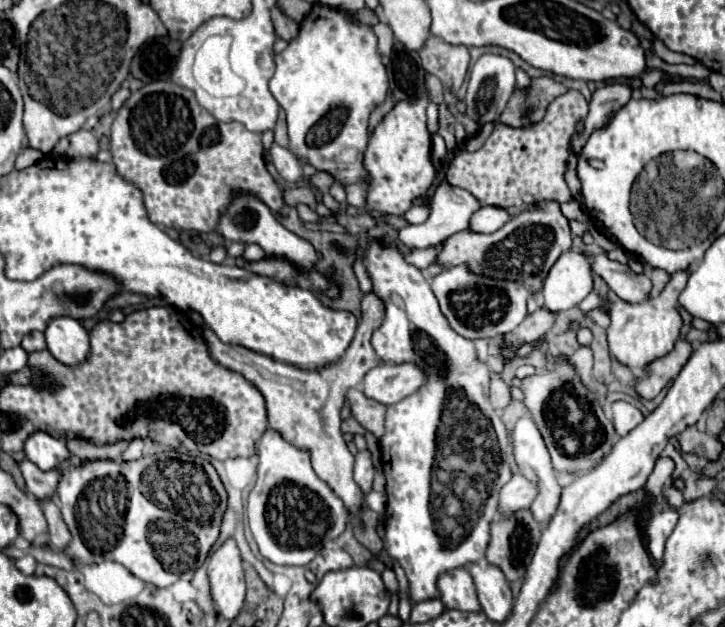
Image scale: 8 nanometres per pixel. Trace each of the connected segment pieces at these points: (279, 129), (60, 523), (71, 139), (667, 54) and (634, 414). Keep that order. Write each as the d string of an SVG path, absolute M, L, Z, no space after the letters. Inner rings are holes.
M280 113L276 129L274 129L274 141L280 147L288 147L288 135L286 135L286 121L284 121L284 113Z
M44 501L40 503L42 505L42 511L44 511L44 517L48 521L48 539L50 539L50 545L58 547L62 553L66 551L68 543L72 541L72 533L68 531L64 519L62 519L62 513L60 513L60 507L54 503L54 501Z
M80 129L80 131L60 139L60 143L54 147L52 153L56 157L64 157L64 159L96 157L96 153L98 153L98 139L94 137L92 131Z
M660 39L654 41L654 51L656 55L664 61L664 63L670 63L670 65L678 65L678 63L686 63L686 65L694 65L696 59L688 57L688 55L682 55L682 53L676 53L676 51L670 51Z
M616 401L610 405L610 411L612 411L612 423L614 423L614 429L620 437L628 435L642 419L644 415L640 413L640 409L632 403L626 403L626 401Z

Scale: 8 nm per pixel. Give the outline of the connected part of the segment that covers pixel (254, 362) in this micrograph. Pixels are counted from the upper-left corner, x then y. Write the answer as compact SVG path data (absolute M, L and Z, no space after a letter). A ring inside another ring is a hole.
M370 291L362 299L362 319L360 319L354 341L344 353L344 359L320 371L300 371L298 367L288 367L286 363L248 351L246 347L220 343L220 339L216 339L214 331L208 327L204 327L204 333L202 333L210 357L222 367L234 373L240 373L246 381L250 381L262 393L266 401L268 427L278 431L294 447L310 453L312 469L344 501L350 517L356 517L360 513L364 495L362 495L362 489L352 479L354 457L348 451L346 441L340 431L340 423L342 423L340 407L344 403L346 391L350 387L360 387L360 381L364 379L364 375L380 363L370 339L372 339L372 333L382 325L382 321L384 321L384 301L374 291Z

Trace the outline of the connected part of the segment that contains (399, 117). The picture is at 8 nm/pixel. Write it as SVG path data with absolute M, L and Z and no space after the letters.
M428 95L412 103L398 101L392 111L374 129L364 153L364 167L370 173L370 189L366 203L370 209L382 213L404 215L412 203L428 193L436 179L436 165L432 163L432 135L426 127Z

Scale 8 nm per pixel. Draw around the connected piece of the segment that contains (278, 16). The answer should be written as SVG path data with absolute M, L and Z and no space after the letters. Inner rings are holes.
M278 7L272 9L272 23L274 23L274 31L278 35L278 39L292 39L292 35L296 35L298 31L298 23L292 23Z

